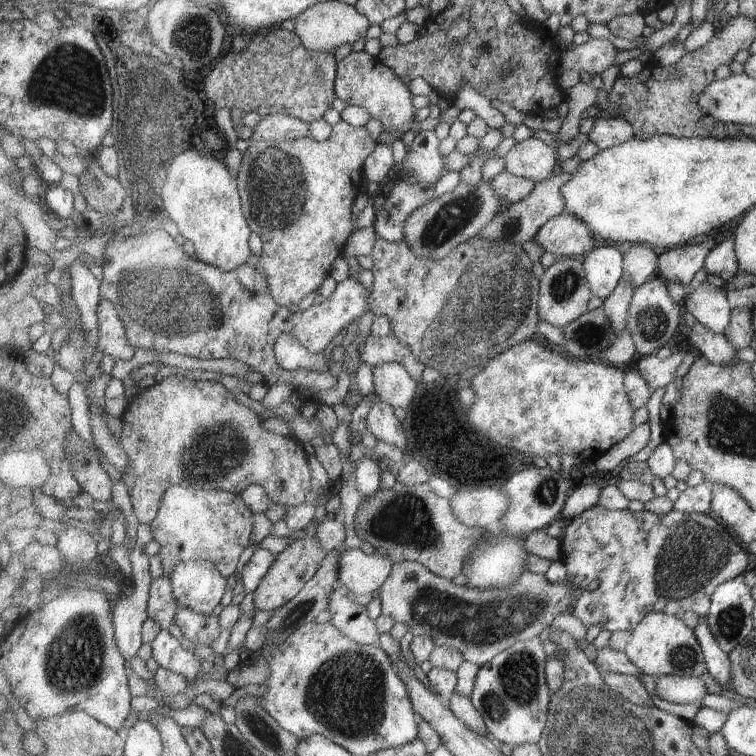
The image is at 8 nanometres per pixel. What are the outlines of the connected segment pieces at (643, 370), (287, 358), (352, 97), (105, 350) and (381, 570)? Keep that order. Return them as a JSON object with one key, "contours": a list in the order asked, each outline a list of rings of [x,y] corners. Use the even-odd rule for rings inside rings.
{"contours":[[[[683,350],[673,352],[666,359],[659,358],[655,354],[638,356],[632,367],[643,376],[643,380],[648,382],[651,388],[654,390],[661,387],[665,389],[666,386],[677,380],[677,368],[688,358],[691,357]]],[[[281,334],[279,340],[275,343],[274,351],[278,363],[285,369],[299,370],[307,368],[307,370],[319,370],[319,372],[329,370],[325,354],[311,354],[299,342],[299,338],[295,338],[293,334]]],[[[366,50],[353,51],[338,62],[336,96],[349,105],[367,108],[373,118],[383,122],[387,132],[409,132],[415,122],[417,109],[408,85],[392,68]]],[[[102,298],[98,317],[101,330],[101,340],[99,340],[101,354],[109,354],[114,361],[131,360],[135,354],[135,348],[129,342],[125,323],[121,320],[116,305],[108,298]]],[[[360,548],[344,549],[339,558],[339,584],[354,593],[379,590],[392,574],[395,561],[384,553],[365,554]]]]}

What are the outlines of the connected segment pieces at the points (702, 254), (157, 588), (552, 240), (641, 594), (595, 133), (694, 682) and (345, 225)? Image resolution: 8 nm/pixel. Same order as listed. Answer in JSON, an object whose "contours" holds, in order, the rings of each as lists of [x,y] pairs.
{"contours":[[[[712,236],[696,245],[683,245],[667,249],[658,260],[657,276],[666,282],[677,282],[690,286],[695,273],[705,266],[709,253],[718,243]]],[[[167,576],[153,579],[148,602],[148,613],[163,629],[169,628],[175,621],[180,606],[173,594],[173,584]]],[[[569,212],[552,218],[534,239],[556,259],[586,256],[599,243],[589,224]]],[[[595,505],[571,520],[571,524],[565,527],[561,541],[562,561],[569,571],[569,582],[583,590],[573,616],[579,618],[586,627],[599,624],[602,630],[611,633],[632,633],[652,612],[678,617],[696,612],[706,617],[717,588],[745,574],[749,566],[749,554],[727,532],[723,522],[717,522],[711,518],[711,514],[687,514],[677,509],[661,516],[647,510],[609,510]]],[[[598,117],[596,125],[589,132],[590,140],[600,149],[613,148],[635,138],[633,125],[621,117]]],[[[663,675],[655,679],[657,695],[675,704],[687,704],[703,700],[707,696],[707,686],[696,676]]],[[[342,120],[333,127],[332,135],[325,142],[313,138],[252,141],[244,152],[243,168],[235,177],[240,183],[249,226],[263,242],[256,267],[268,277],[269,290],[277,304],[293,306],[303,302],[311,292],[317,292],[330,276],[335,260],[344,254],[349,236],[355,231],[351,206],[363,189],[365,161],[377,145],[378,141],[366,127],[356,127]]]]}

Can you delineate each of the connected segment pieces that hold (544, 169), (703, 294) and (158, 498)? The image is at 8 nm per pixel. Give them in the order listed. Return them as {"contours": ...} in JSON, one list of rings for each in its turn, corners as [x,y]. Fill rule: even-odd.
{"contours":[[[[535,136],[516,143],[504,156],[507,171],[515,176],[533,179],[537,183],[554,175],[561,157],[559,150]]],[[[703,282],[690,292],[683,306],[698,322],[715,332],[725,333],[732,322],[734,308],[729,302],[728,291],[723,286],[717,288],[708,282]]],[[[171,374],[153,386],[139,389],[121,418],[124,422],[121,441],[129,456],[129,468],[121,479],[127,486],[136,518],[141,523],[149,525],[156,519],[165,492],[173,485],[241,494],[248,486],[256,484],[265,488],[273,503],[284,507],[303,504],[313,488],[308,454],[301,442],[295,437],[267,430],[264,421],[245,404],[236,402],[234,393],[218,381],[193,380]]]]}

